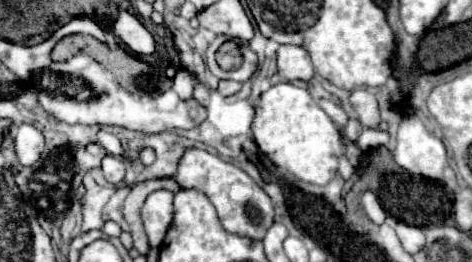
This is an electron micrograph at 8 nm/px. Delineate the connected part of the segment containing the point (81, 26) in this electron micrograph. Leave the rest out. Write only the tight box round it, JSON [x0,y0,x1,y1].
[51,17,116,43]

